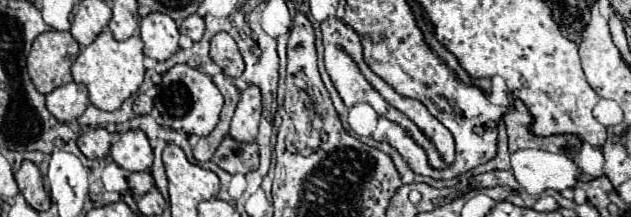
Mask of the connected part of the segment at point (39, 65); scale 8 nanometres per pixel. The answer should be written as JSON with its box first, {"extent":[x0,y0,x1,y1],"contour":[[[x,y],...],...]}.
{"extent":[28,31,80,95],"contour":[[[46,31],[38,35],[28,53],[28,75],[34,87],[42,95],[48,95],[70,83],[70,65],[78,53],[80,47],[68,31]]]}

